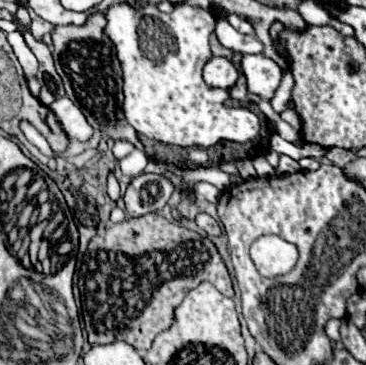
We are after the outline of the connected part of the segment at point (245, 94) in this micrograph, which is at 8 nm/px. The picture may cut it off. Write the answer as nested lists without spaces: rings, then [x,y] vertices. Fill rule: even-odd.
[[[244,74],[238,78],[238,82],[234,84],[234,88],[230,88],[230,96],[232,96],[234,100],[242,102],[242,104],[246,104],[246,102],[258,102],[258,100],[260,100],[256,94],[250,94],[250,92],[246,90],[246,78],[244,78]]]

